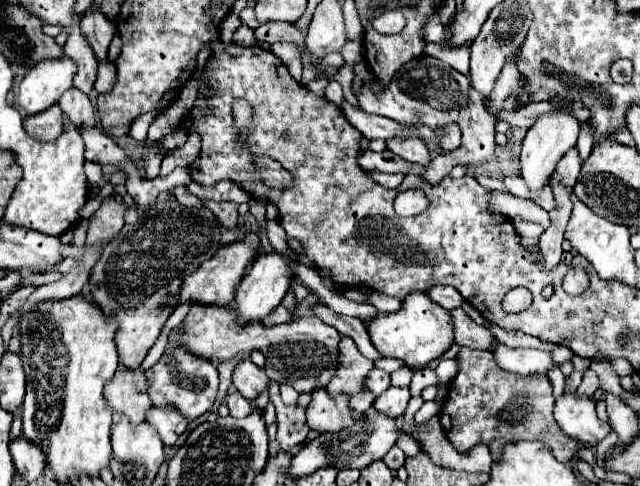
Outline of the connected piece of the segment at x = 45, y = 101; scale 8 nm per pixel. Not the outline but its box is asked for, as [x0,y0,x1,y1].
[18,54,76,114]

